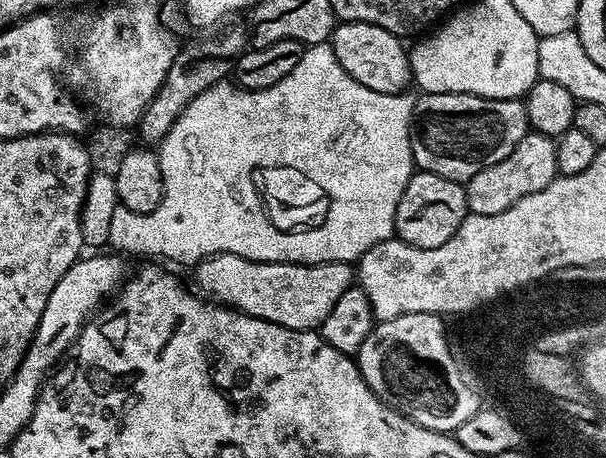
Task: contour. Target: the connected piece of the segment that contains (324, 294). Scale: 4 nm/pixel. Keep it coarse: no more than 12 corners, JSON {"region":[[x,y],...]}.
{"region":[[219,252],[194,272],[215,303],[303,332],[354,284],[352,264]]}

